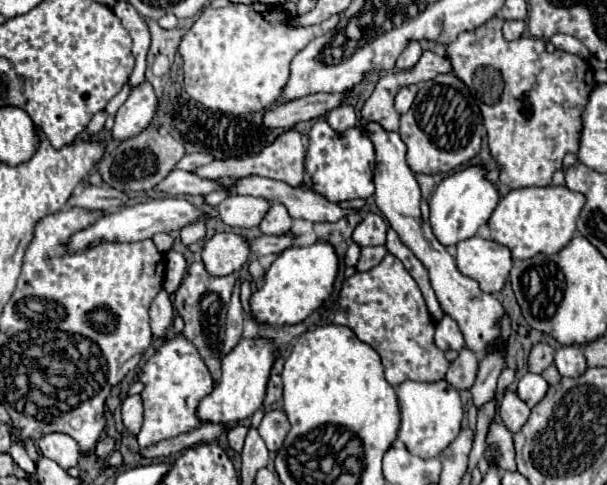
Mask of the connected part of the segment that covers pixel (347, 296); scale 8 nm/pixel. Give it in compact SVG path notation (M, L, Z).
M387 254L375 268L347 278L339 294L339 308L327 310L323 322L349 326L361 342L371 344L383 360L391 386L405 380L435 382L445 378L449 362L445 352L435 346L435 320L429 316L417 282L393 254Z

